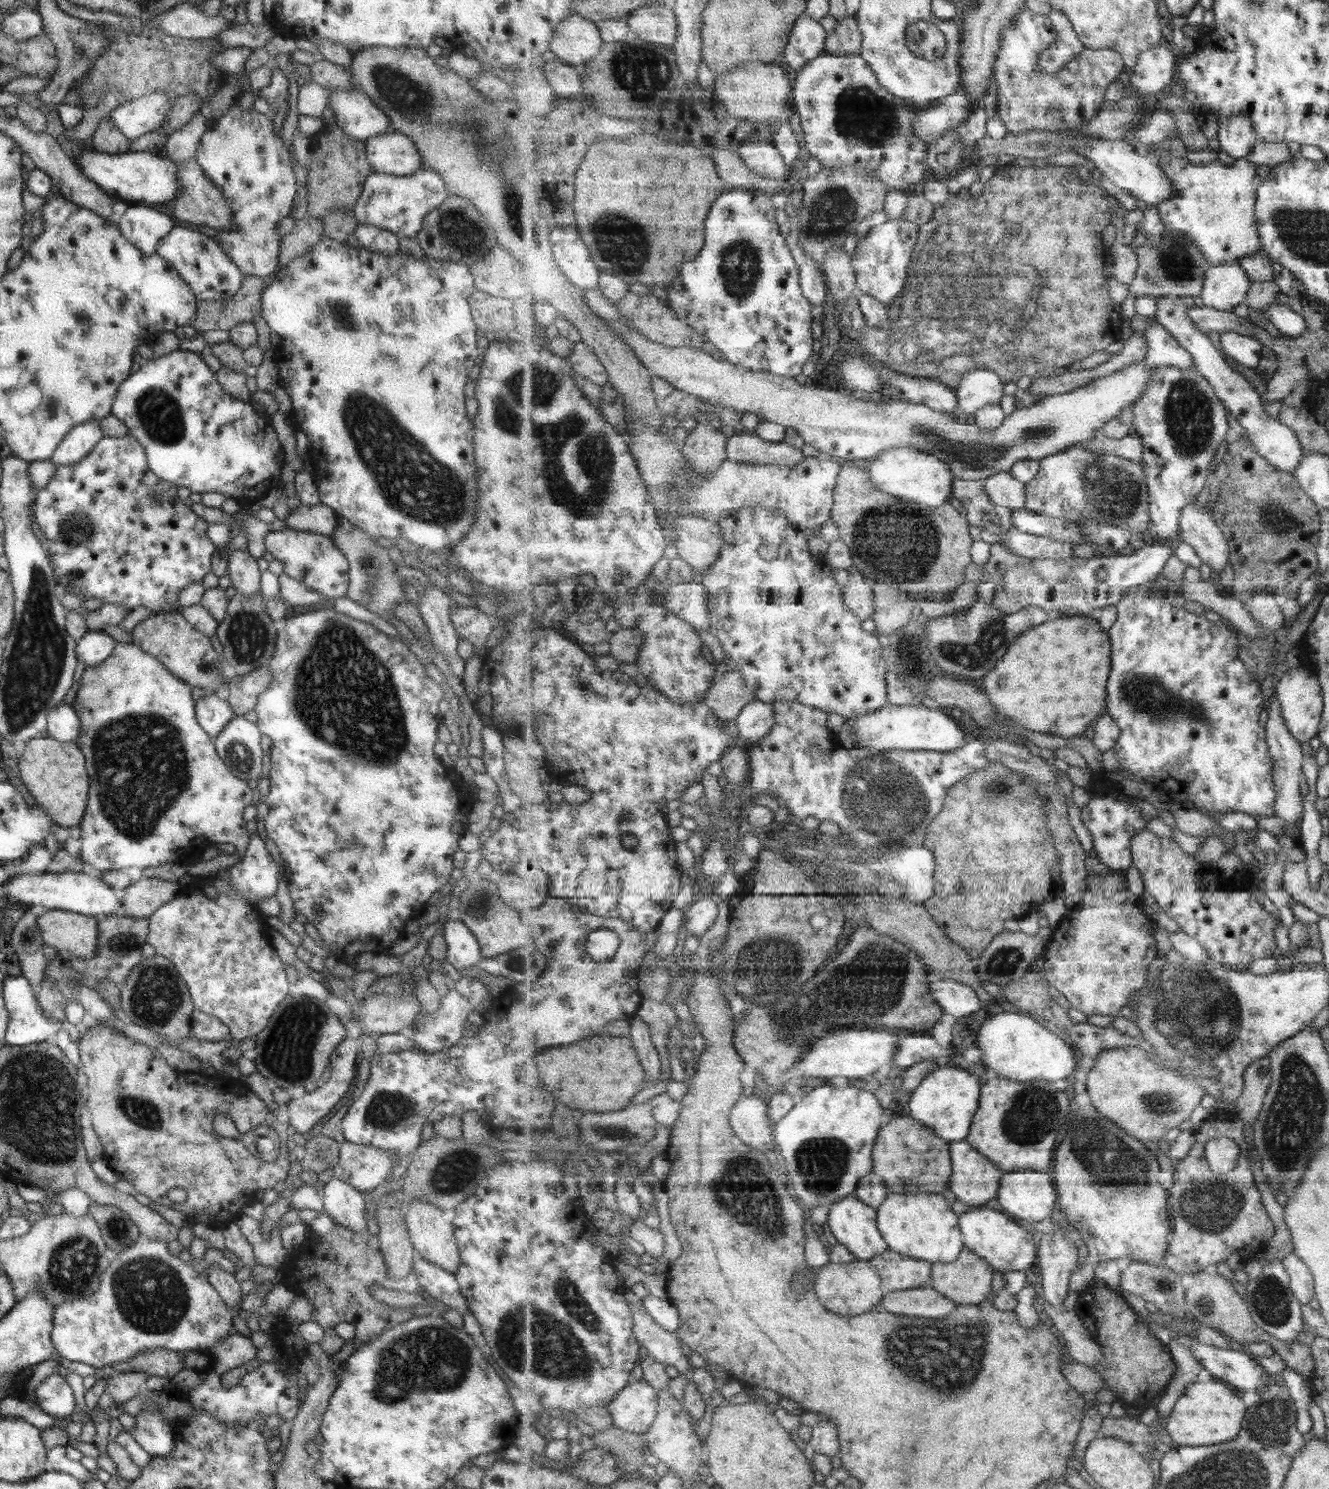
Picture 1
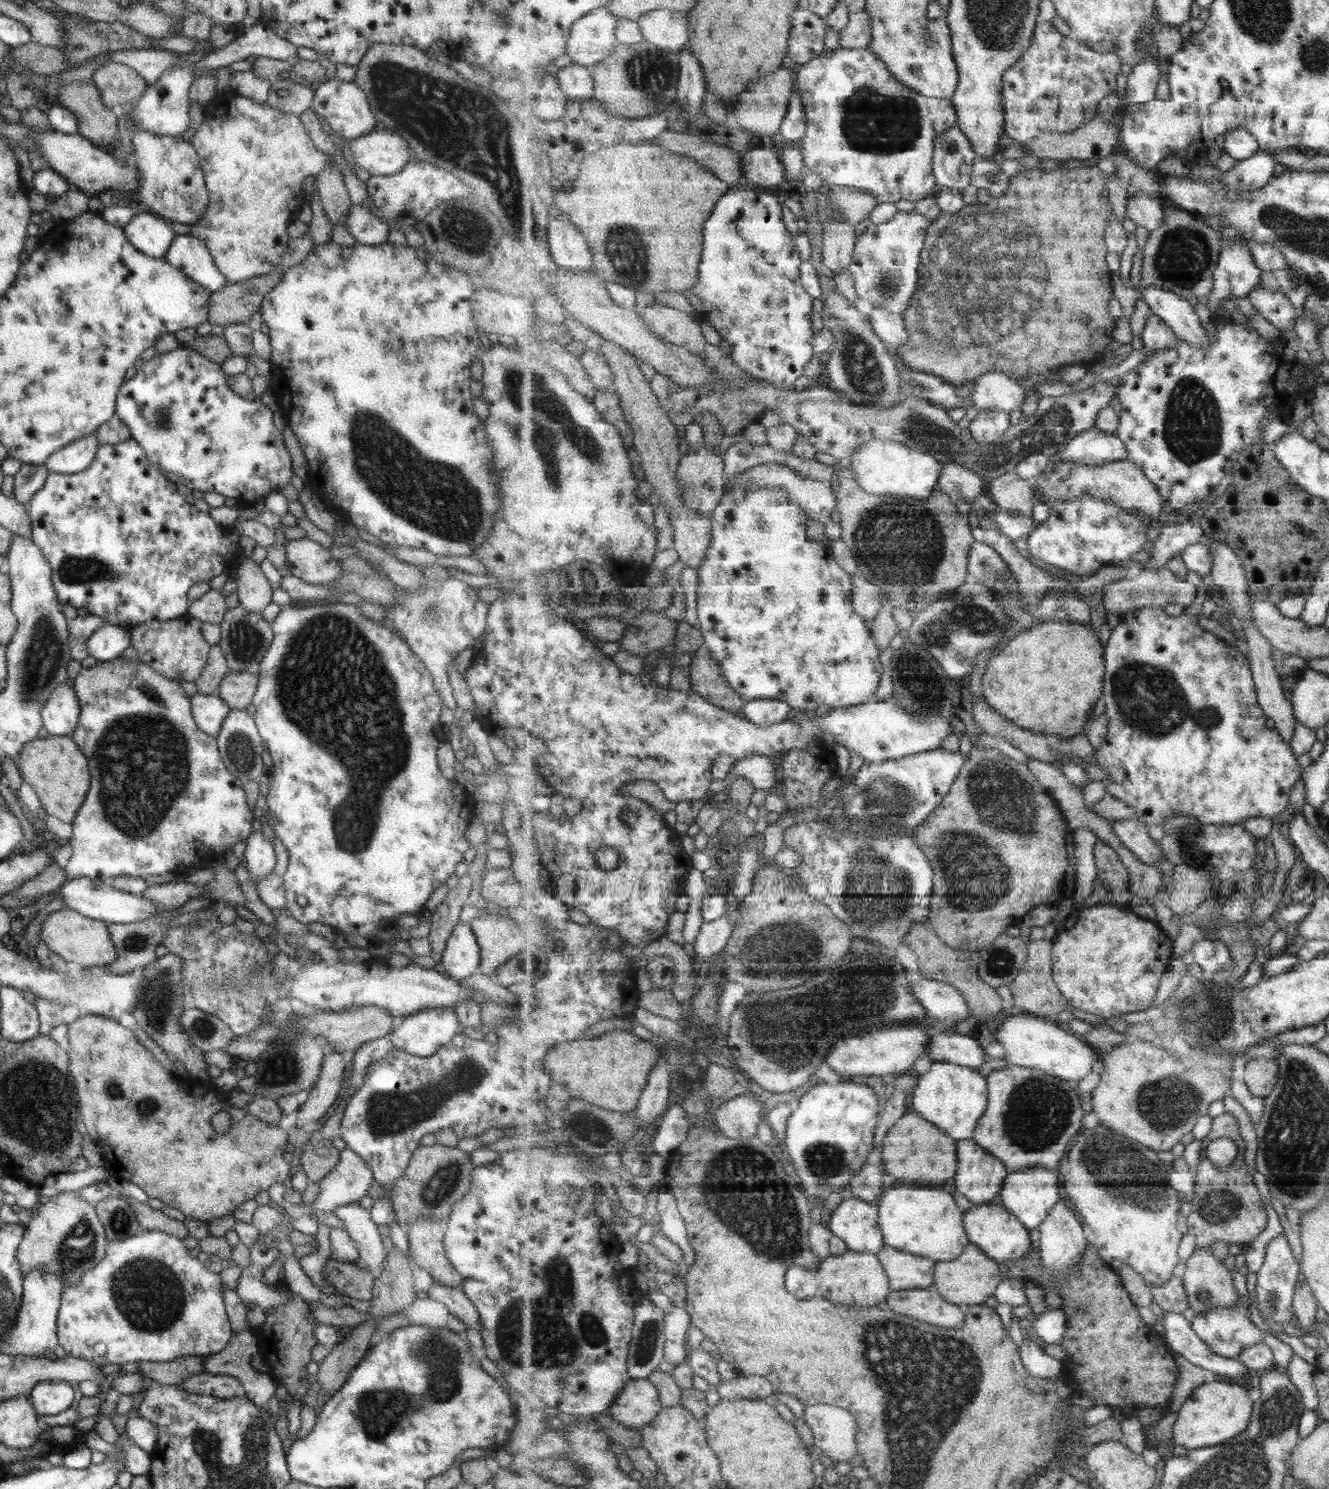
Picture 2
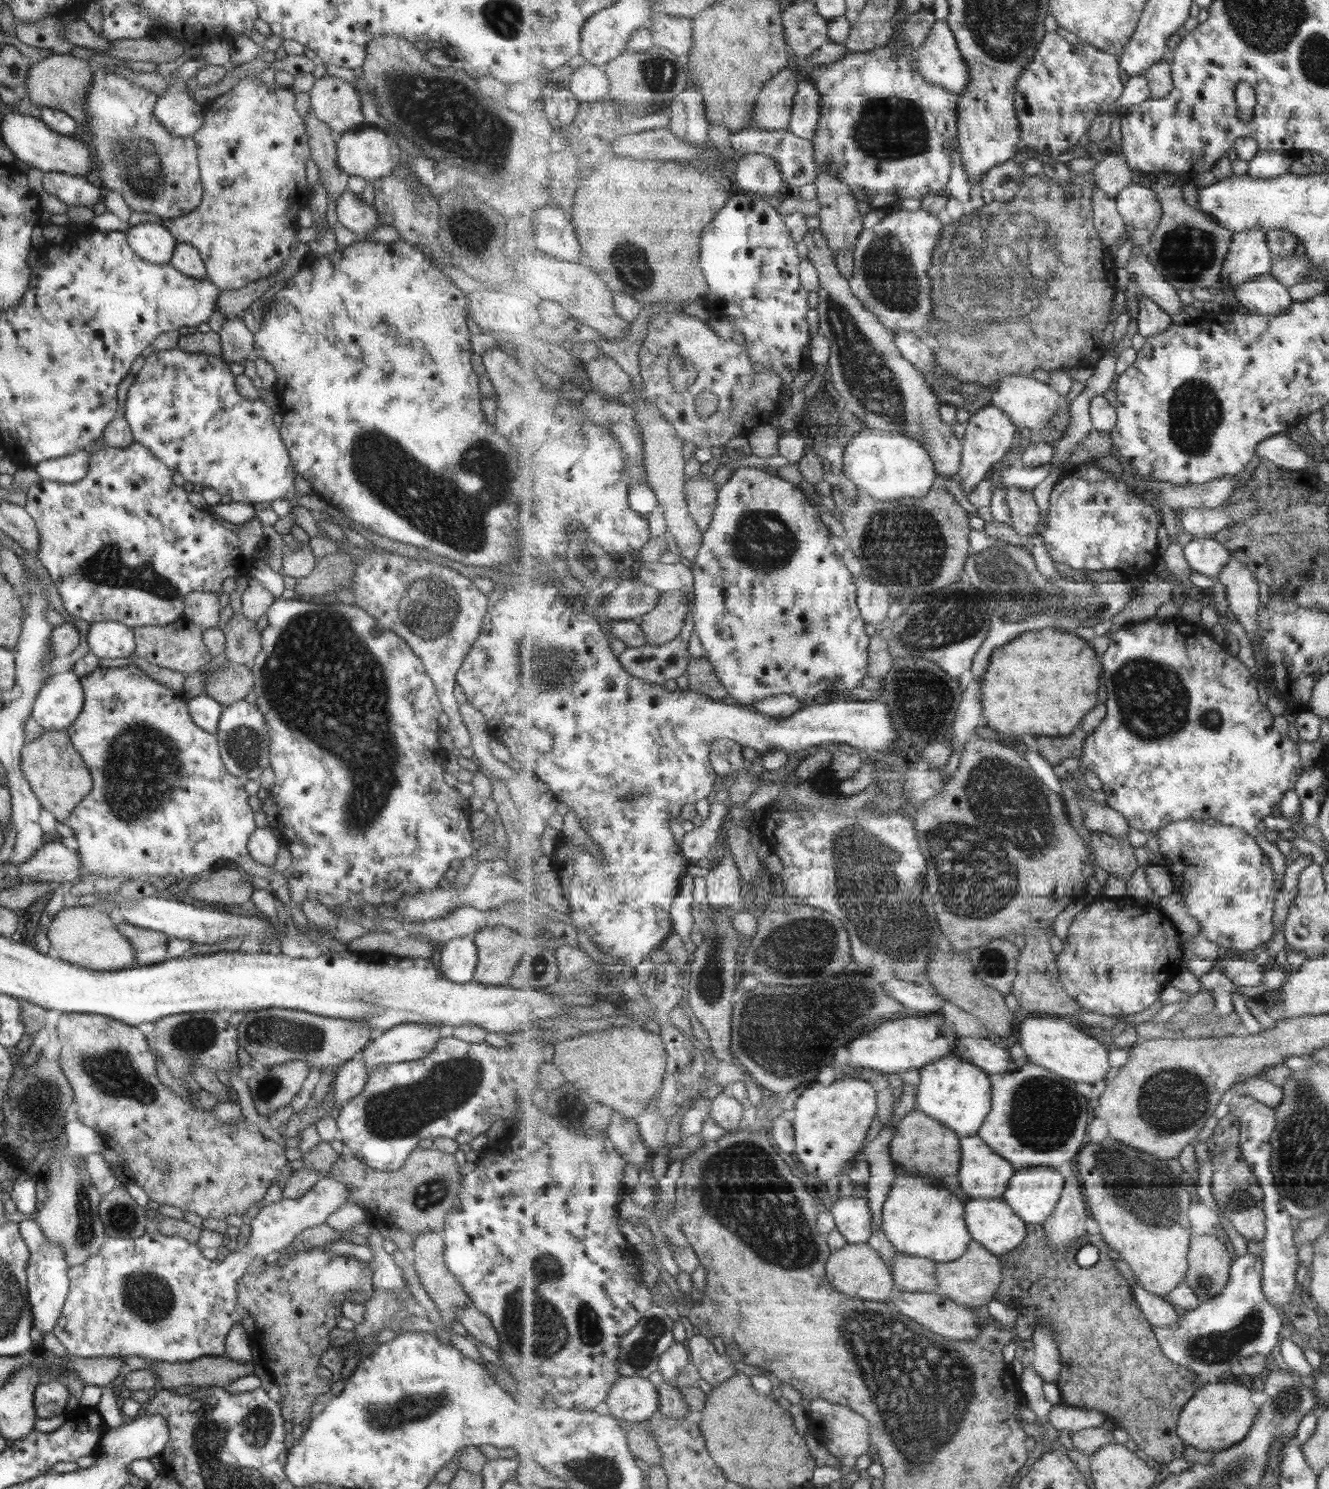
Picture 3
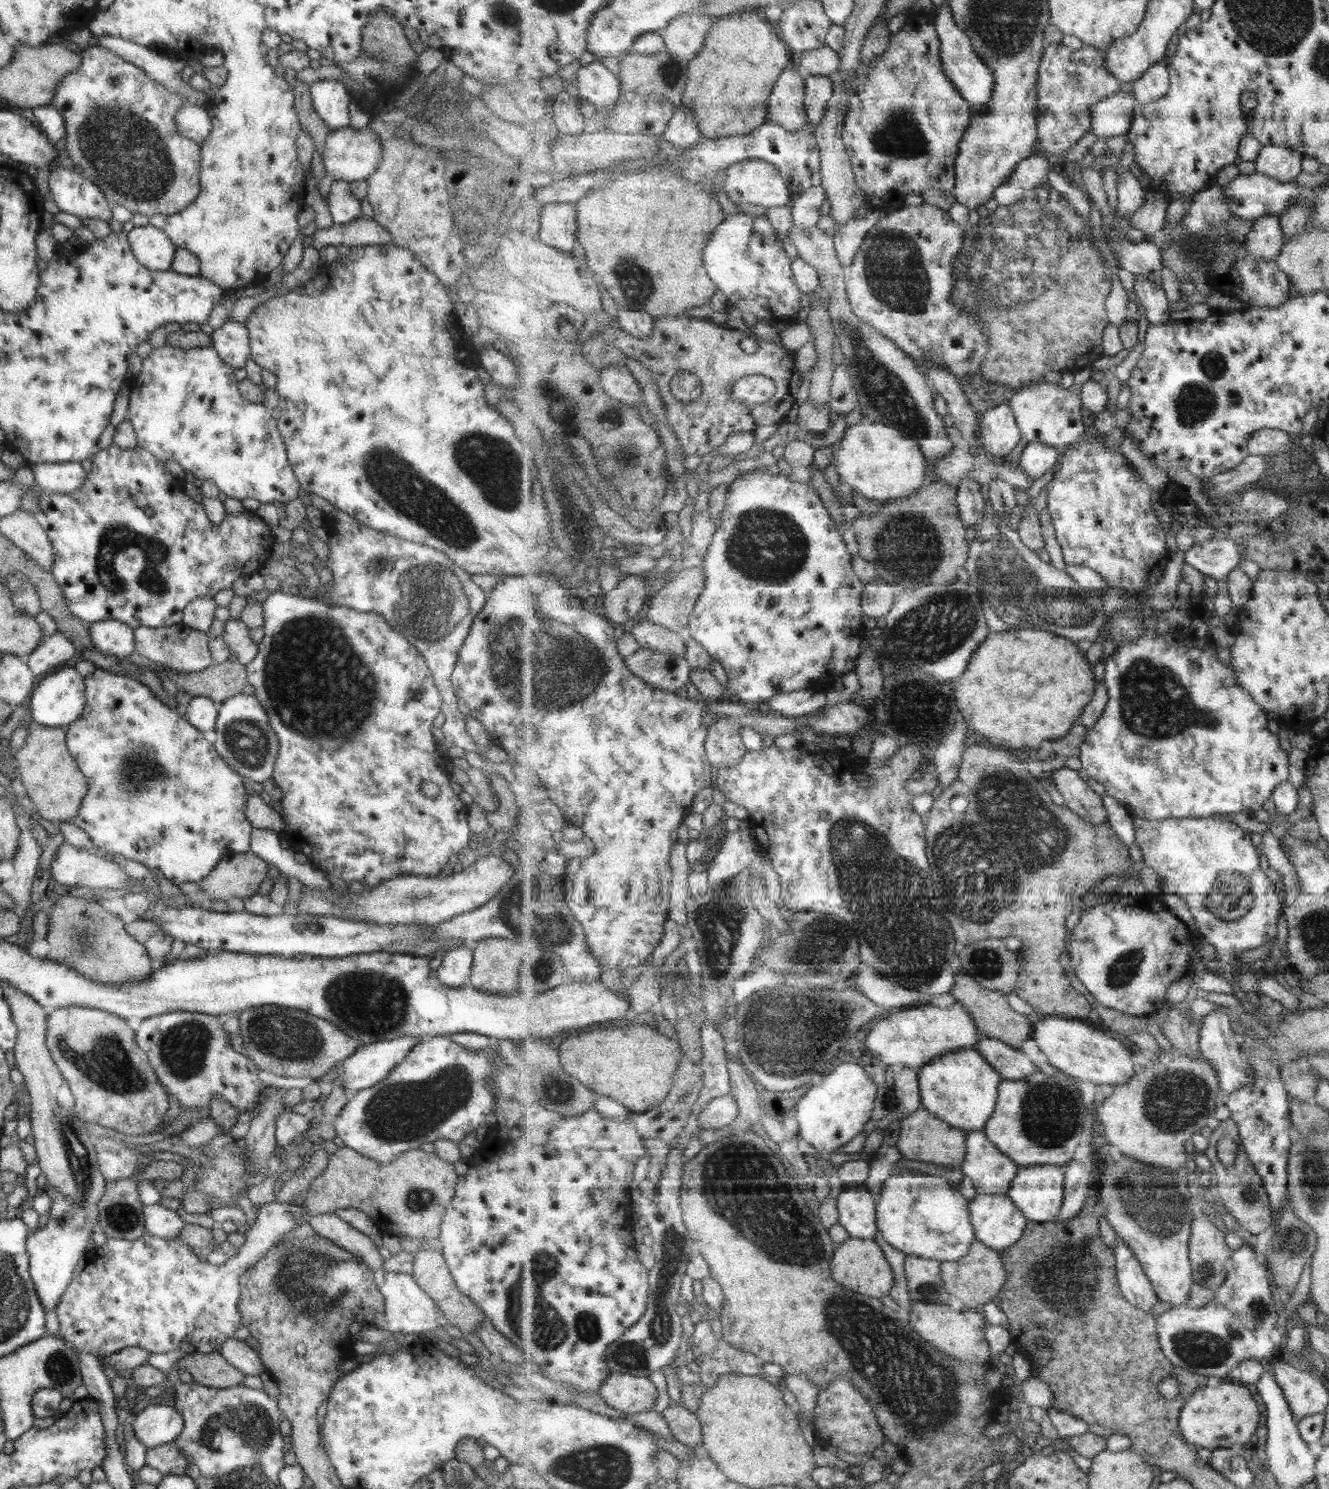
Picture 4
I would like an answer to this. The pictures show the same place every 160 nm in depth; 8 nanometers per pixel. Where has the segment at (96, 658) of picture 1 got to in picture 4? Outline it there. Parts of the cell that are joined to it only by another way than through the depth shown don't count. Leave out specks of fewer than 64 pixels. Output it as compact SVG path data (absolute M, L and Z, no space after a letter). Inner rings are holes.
M108 619L93 622L88 634L91 645L103 655L127 658L134 652L133 629L121 622Z

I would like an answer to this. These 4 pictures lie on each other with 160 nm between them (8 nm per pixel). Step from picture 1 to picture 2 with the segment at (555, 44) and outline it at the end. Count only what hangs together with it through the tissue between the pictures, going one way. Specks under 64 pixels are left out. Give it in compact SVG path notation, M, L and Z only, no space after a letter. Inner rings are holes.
M607 7L581 17L572 26L568 40L568 56L572 64L590 67L605 60L621 44L616 35L619 22L619 16Z

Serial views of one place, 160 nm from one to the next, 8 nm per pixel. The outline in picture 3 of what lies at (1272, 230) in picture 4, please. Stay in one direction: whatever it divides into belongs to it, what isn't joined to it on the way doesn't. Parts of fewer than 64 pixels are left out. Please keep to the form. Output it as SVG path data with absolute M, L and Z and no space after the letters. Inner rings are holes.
M1259 229L1234 234L1231 252L1221 275L1223 282L1235 288L1253 282L1261 274L1272 273L1273 252L1266 234Z

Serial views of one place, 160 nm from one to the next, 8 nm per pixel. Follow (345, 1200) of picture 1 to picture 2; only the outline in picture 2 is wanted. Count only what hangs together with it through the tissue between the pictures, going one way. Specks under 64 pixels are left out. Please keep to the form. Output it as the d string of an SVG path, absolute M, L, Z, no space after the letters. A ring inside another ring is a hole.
M350 1202L330 1212L337 1216L349 1238L355 1242L359 1263L366 1269L381 1270L386 1252L383 1250L377 1225L370 1220L371 1210L358 1202Z

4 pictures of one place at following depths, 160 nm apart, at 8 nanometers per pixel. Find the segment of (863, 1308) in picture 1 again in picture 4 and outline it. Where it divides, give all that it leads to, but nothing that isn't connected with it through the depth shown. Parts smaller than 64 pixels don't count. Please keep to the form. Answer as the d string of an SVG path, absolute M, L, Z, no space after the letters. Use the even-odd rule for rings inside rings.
M849 1237L845 1242L837 1244L832 1260L832 1277L847 1286L849 1290L859 1294L867 1294L873 1298L883 1298L890 1294L894 1282L892 1263L885 1258L884 1250L876 1238L863 1239Z

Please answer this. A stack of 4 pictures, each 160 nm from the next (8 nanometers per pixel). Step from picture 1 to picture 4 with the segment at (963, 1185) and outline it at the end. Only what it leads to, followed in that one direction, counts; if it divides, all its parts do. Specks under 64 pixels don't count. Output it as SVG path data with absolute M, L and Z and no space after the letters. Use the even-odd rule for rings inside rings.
M985 1130L967 1132L967 1137L968 1153L961 1169L967 1178L973 1180L978 1194L1008 1194L1013 1179L1020 1170L1020 1164L1015 1163L1000 1148L997 1148Z

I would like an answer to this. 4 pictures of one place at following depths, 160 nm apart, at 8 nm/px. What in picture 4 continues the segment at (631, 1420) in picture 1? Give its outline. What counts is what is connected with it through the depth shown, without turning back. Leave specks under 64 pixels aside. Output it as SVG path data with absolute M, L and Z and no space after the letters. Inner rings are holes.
M611 1373L598 1392L610 1407L623 1413L653 1410L659 1398L648 1377L631 1374Z

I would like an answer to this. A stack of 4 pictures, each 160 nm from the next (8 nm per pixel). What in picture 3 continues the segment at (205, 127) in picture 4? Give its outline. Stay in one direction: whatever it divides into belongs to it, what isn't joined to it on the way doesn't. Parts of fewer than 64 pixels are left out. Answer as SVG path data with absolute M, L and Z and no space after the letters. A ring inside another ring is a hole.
M196 56L178 66L167 77L168 87L156 95L153 117L167 133L175 137L192 137L202 126L203 109L192 97L186 95L185 82L196 76L204 60Z

